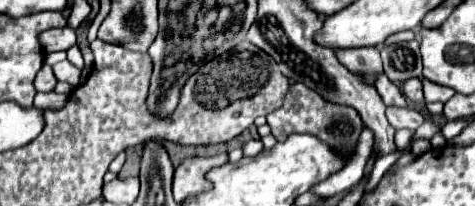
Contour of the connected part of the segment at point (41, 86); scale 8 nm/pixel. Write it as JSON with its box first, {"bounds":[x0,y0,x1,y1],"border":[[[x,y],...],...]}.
{"bounds":[34,65,56,91],"border":[[[44,65],[38,75],[36,75],[36,81],[34,81],[34,87],[36,91],[52,91],[56,85],[56,77],[52,73],[52,67],[50,65]]]}

